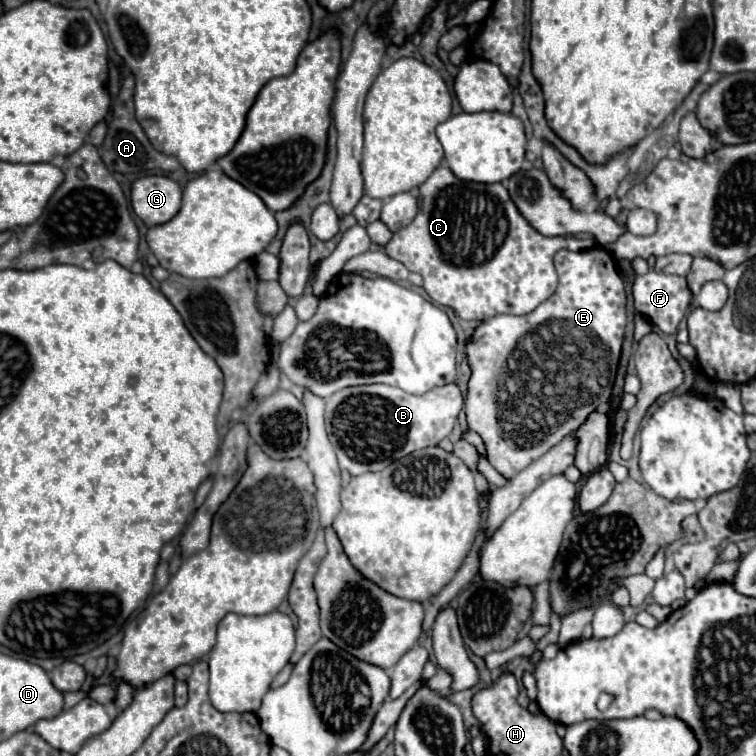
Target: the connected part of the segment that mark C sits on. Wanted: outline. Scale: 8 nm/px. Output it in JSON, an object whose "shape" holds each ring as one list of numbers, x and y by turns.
{"shape":[[440,165,420,185,420,211,416,219,394,233,384,251,404,263,408,271,420,273,424,279,424,291,440,305,452,307,462,319,484,321,500,313,526,315,546,301,558,287,556,269,552,257,560,249,582,251,596,247,596,239,574,237,546,237,540,235,516,209,506,187,502,183,470,183,458,179,446,165]]}

